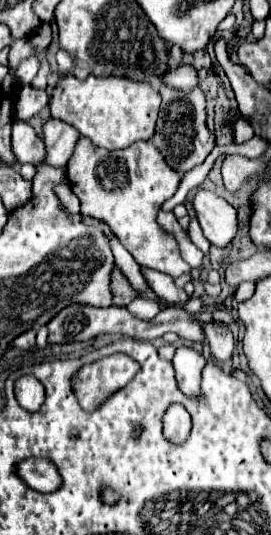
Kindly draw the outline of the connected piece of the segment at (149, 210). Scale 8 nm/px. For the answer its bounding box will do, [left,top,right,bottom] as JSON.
[67,136,191,279]

